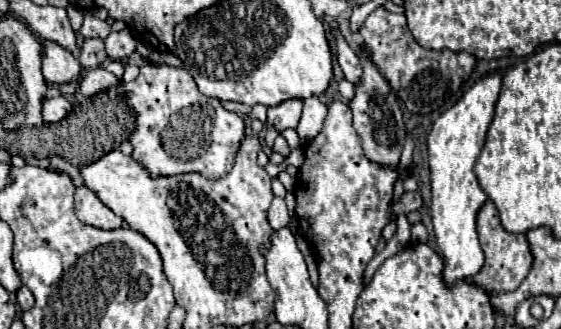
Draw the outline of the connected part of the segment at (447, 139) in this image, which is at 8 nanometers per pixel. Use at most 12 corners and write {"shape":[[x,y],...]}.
{"shape":[[502,73],[482,77],[428,135],[430,215],[450,287],[484,267],[472,167]]}

